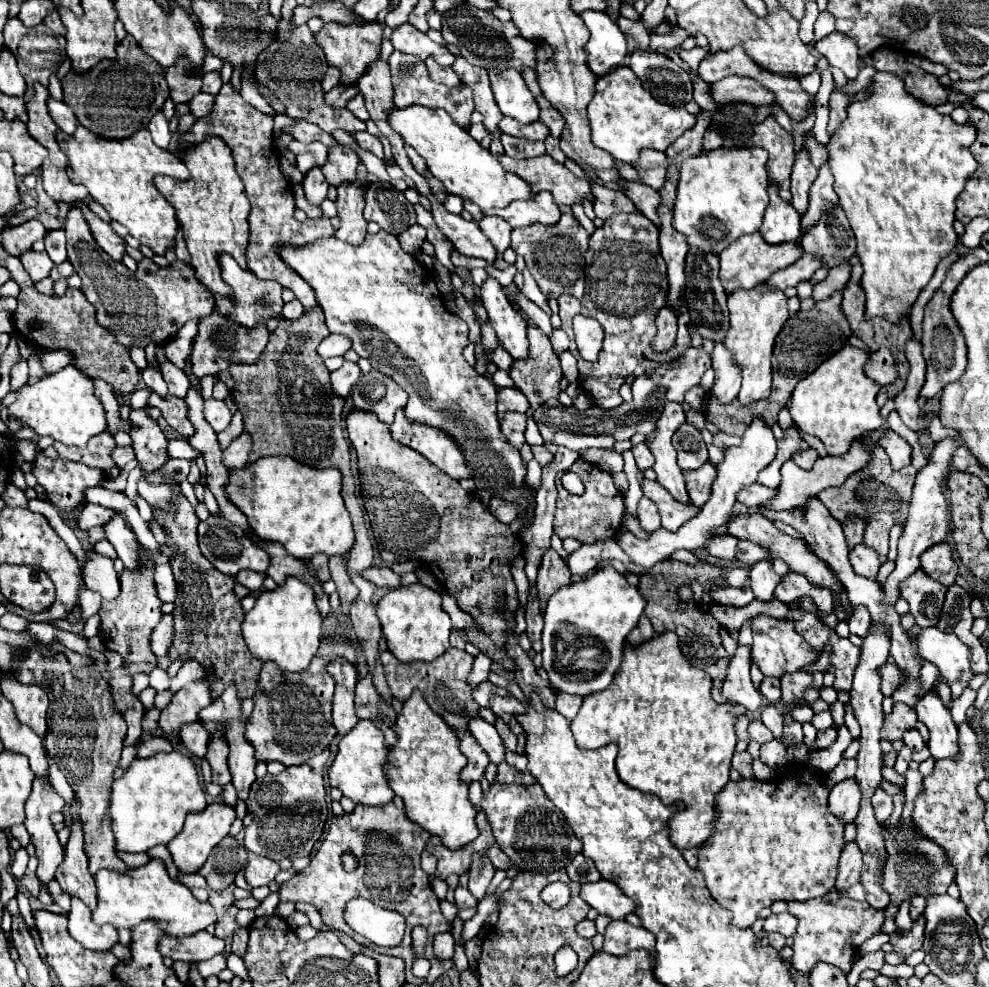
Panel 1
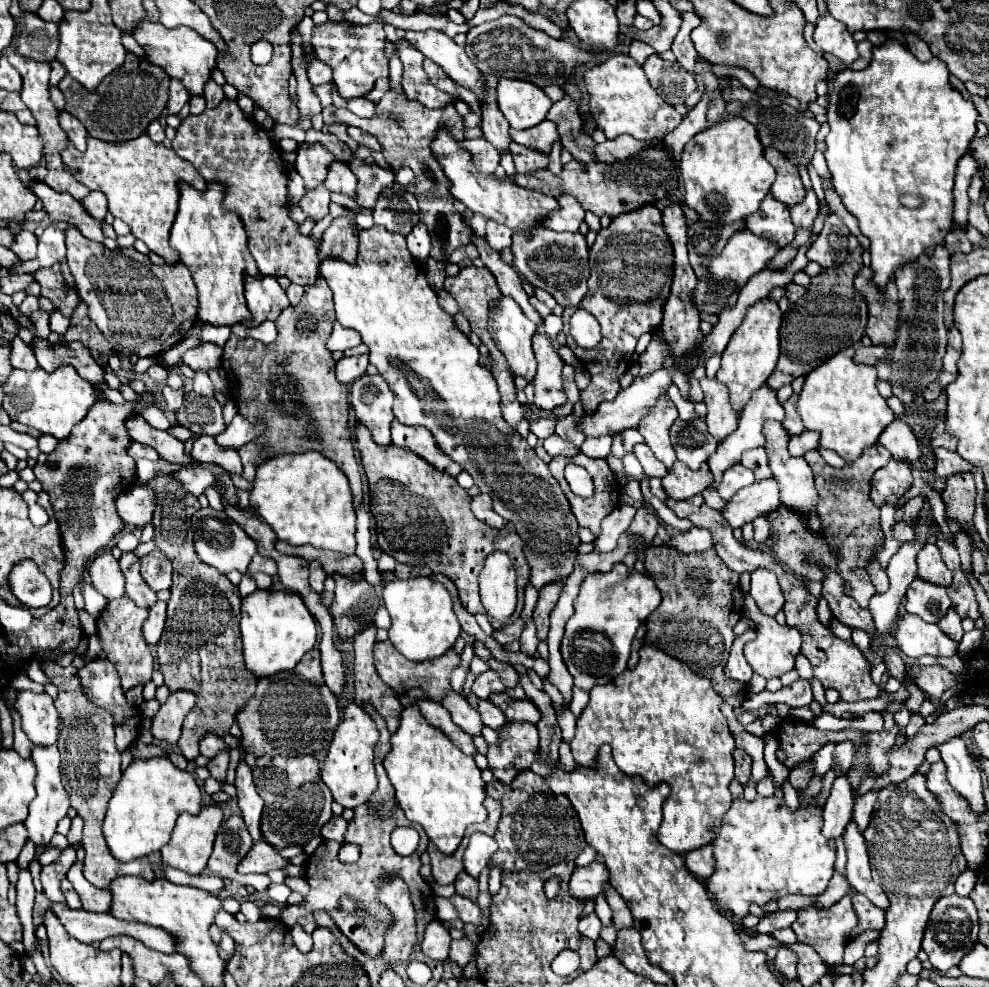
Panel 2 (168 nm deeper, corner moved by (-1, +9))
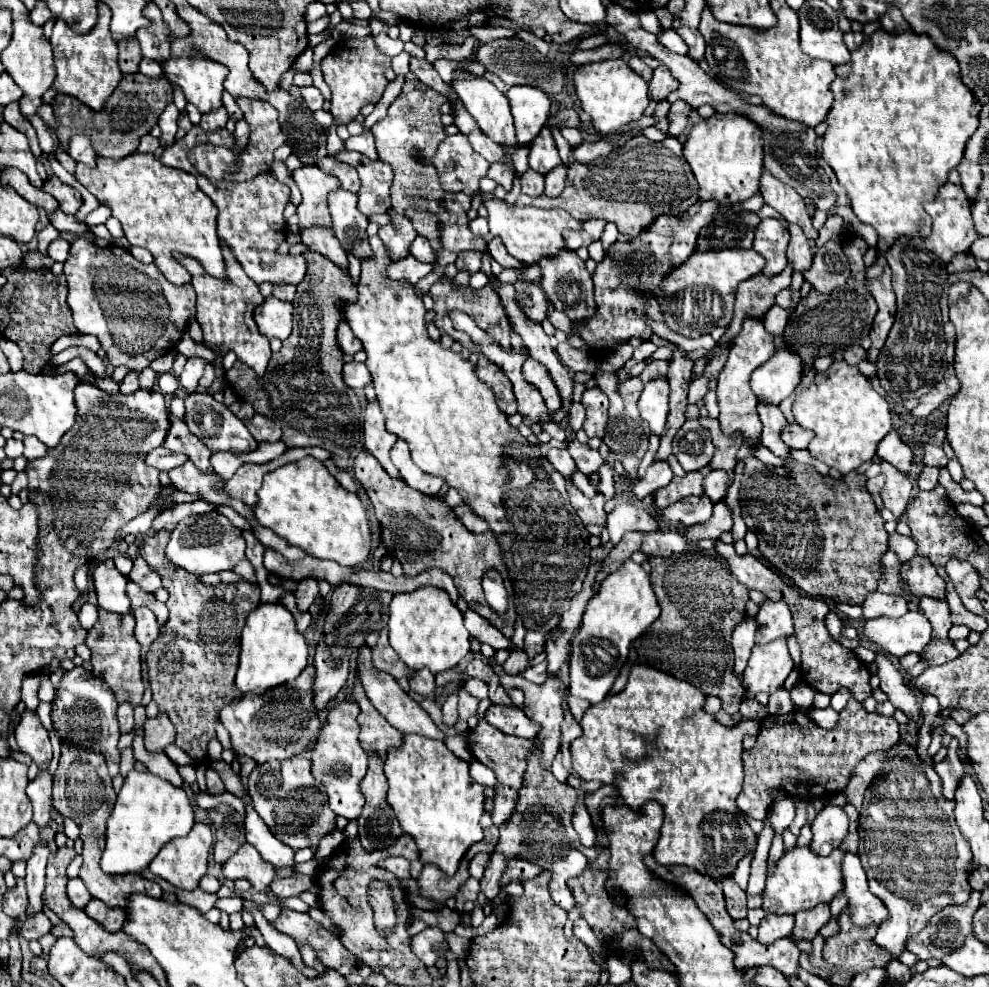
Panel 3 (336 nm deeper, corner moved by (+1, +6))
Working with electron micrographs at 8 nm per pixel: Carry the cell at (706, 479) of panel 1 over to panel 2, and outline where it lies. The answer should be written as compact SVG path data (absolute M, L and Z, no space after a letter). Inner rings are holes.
M676 461L674 467L670 469L670 473L662 479L664 491L668 493L668 497L672 497L676 501L698 495L704 489L712 487L712 483L714 483L714 479L712 479L712 473L706 463L698 471L692 471L688 467L684 467L684 463Z

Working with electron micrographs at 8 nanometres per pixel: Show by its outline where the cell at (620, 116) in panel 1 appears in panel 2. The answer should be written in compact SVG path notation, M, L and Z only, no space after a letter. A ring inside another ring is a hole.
M614 55L604 63L586 69L584 87L588 91L590 115L608 139L616 139L622 133L628 133L640 141L662 139L682 121L682 115L656 95L646 79L644 69L628 55Z

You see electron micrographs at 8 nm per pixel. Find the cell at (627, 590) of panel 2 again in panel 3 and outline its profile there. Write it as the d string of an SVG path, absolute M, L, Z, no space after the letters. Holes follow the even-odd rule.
M626 560L614 574L608 574L598 592L586 604L582 614L582 628L572 638L570 694L584 698L590 704L602 702L626 662L630 642L638 638L658 616L660 606L650 586L650 578L640 564Z

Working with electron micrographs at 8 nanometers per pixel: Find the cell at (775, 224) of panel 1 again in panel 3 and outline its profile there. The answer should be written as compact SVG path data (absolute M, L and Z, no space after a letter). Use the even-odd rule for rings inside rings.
M776 218L760 220L758 230L754 232L754 250L766 258L764 274L778 274L786 266L786 246L788 230Z

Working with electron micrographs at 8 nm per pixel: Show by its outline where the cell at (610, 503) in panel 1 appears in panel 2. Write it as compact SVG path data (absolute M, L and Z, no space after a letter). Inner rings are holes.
M576 455L576 457L570 457L570 459L568 459L568 457L554 457L554 459L550 461L548 467L550 467L552 475L560 481L564 493L568 495L568 499L570 499L570 503L572 503L572 513L576 515L580 527L590 529L590 531L598 537L598 535L600 535L600 523L602 523L602 519L604 519L612 509L614 509L614 505L620 503L620 485L618 485L618 481L616 481L616 475L610 471L606 459L590 459L590 457L586 457L586 455ZM568 463L582 465L582 467L584 467L592 477L594 477L594 485L596 485L596 493L594 493L594 497L584 499L584 497L578 497L578 495L574 495L574 493L570 491L566 479L564 479L564 467L566 467Z

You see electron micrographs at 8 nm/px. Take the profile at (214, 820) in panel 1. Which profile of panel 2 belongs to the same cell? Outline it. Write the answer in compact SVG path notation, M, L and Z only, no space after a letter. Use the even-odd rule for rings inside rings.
M206 805L202 807L202 811L192 817L188 813L182 813L176 821L176 827L172 831L172 837L168 841L168 845L164 849L160 849L160 855L162 855L162 863L168 865L168 867L174 867L174 869L180 869L180 871L186 871L190 875L200 875L210 859L210 853L212 853L212 843L214 843L214 837L216 837L216 831L220 827L224 819L224 813L218 805Z

